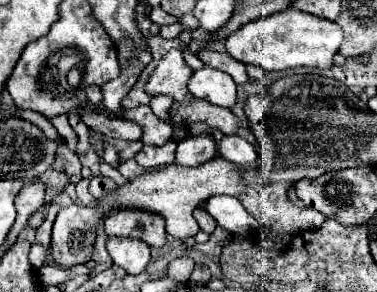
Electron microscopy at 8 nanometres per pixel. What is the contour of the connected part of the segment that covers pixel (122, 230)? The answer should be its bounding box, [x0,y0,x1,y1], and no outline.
[105,209,165,249]

